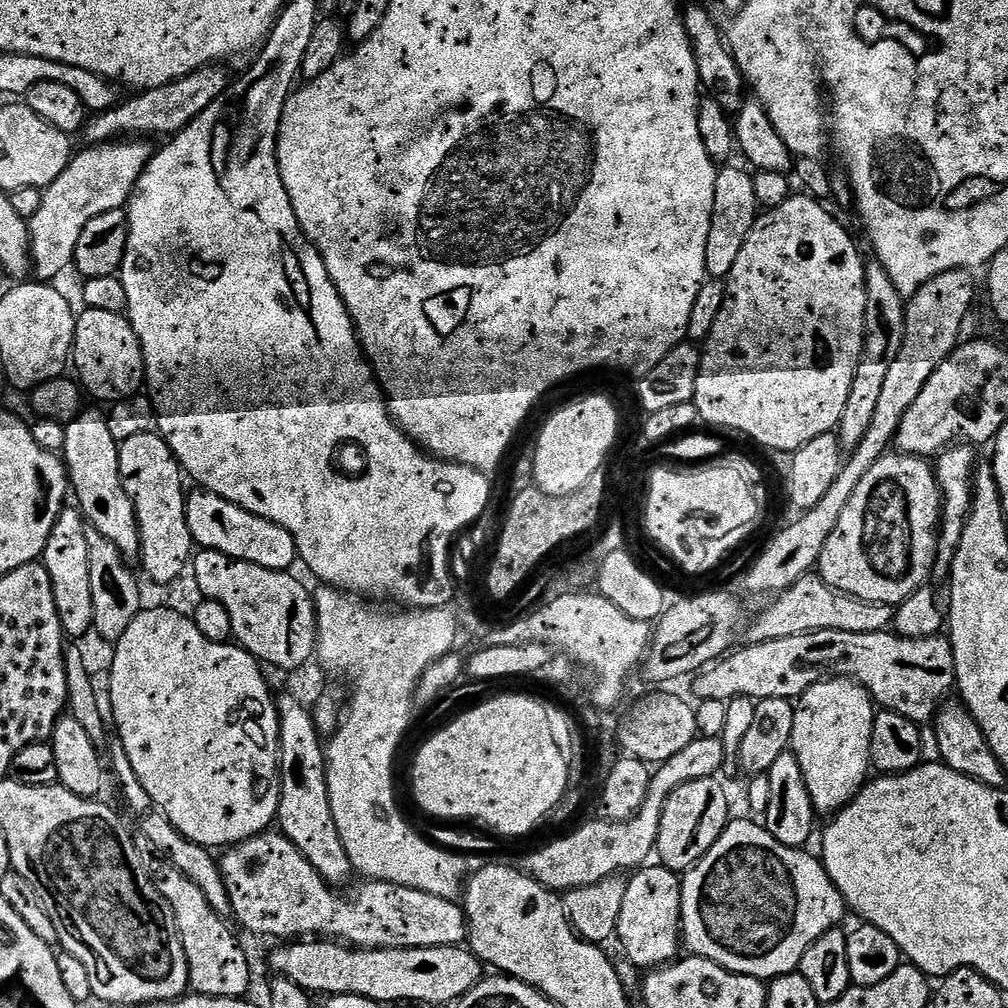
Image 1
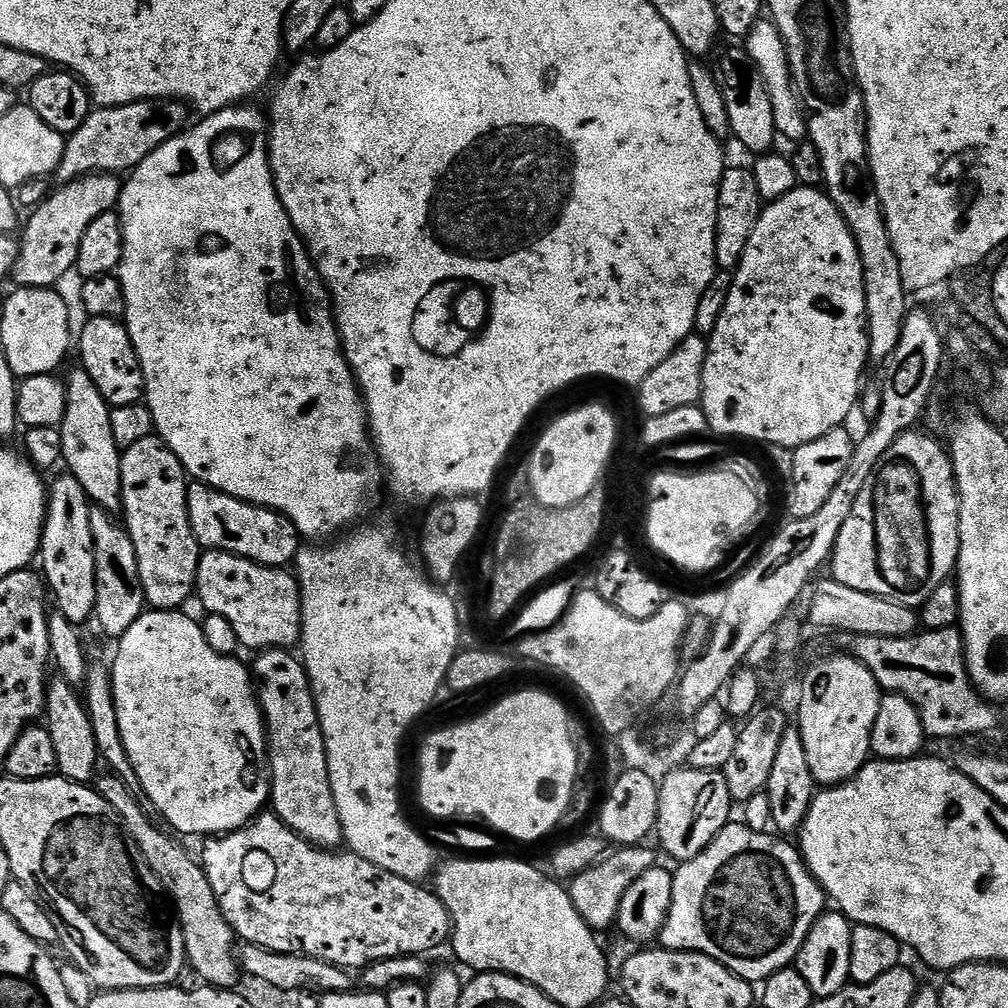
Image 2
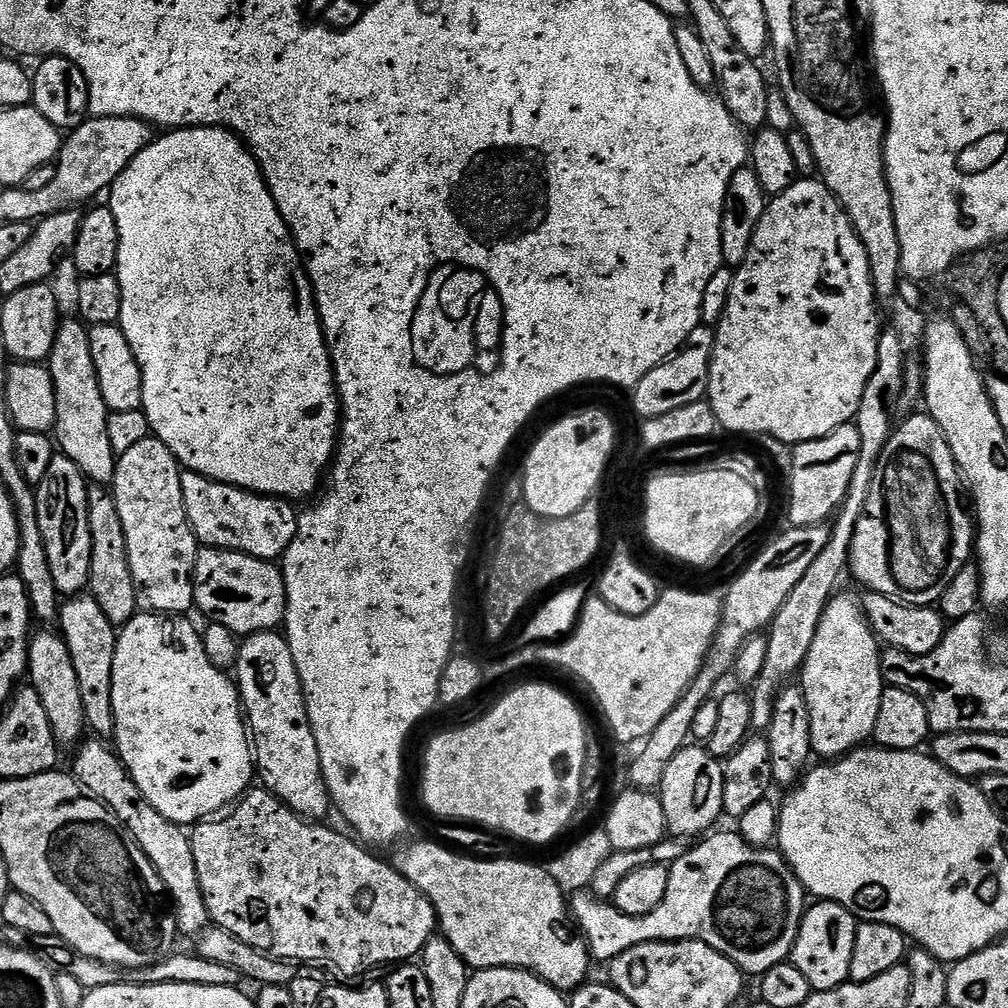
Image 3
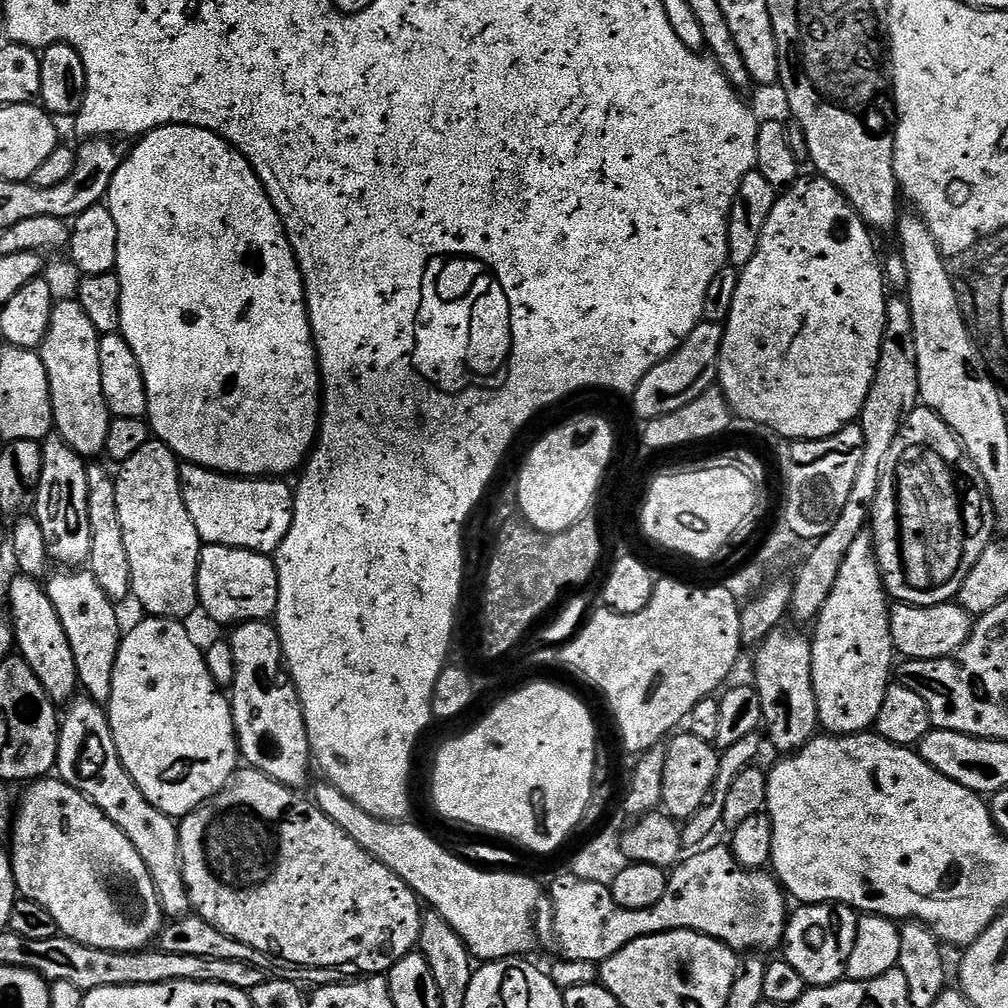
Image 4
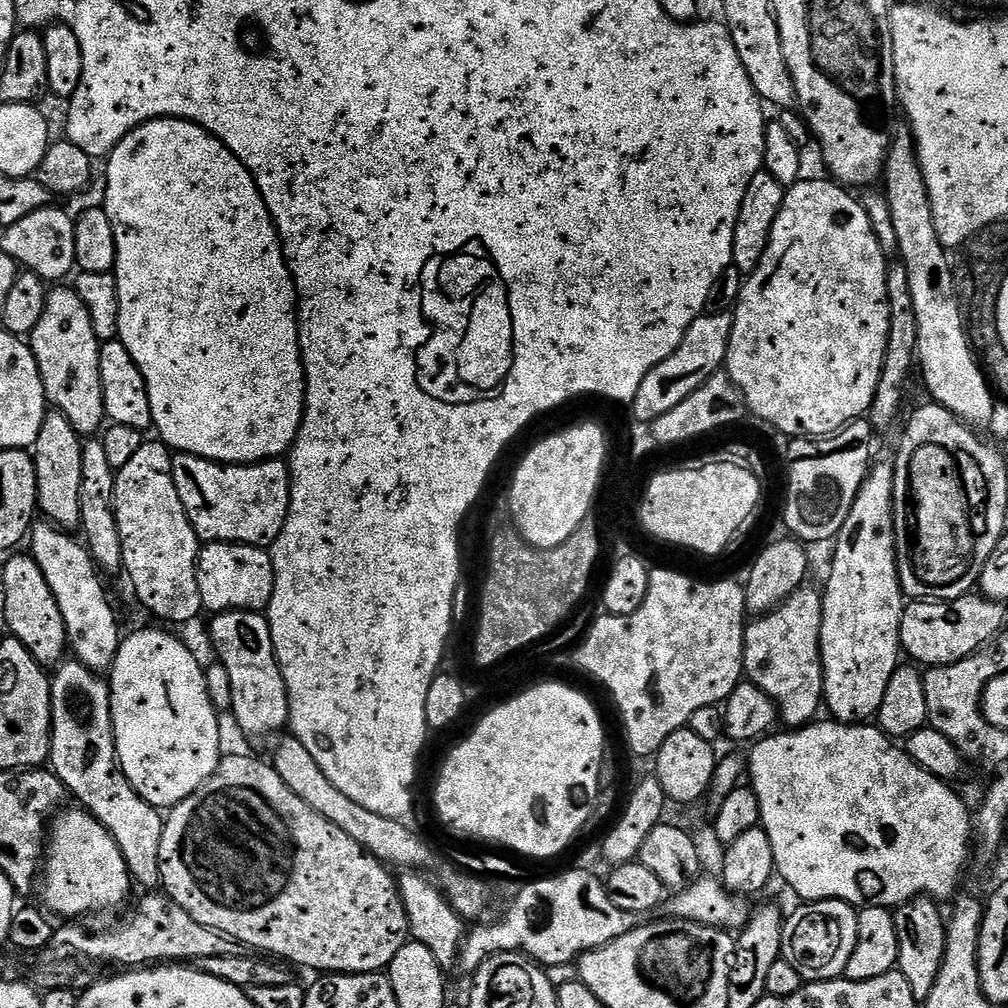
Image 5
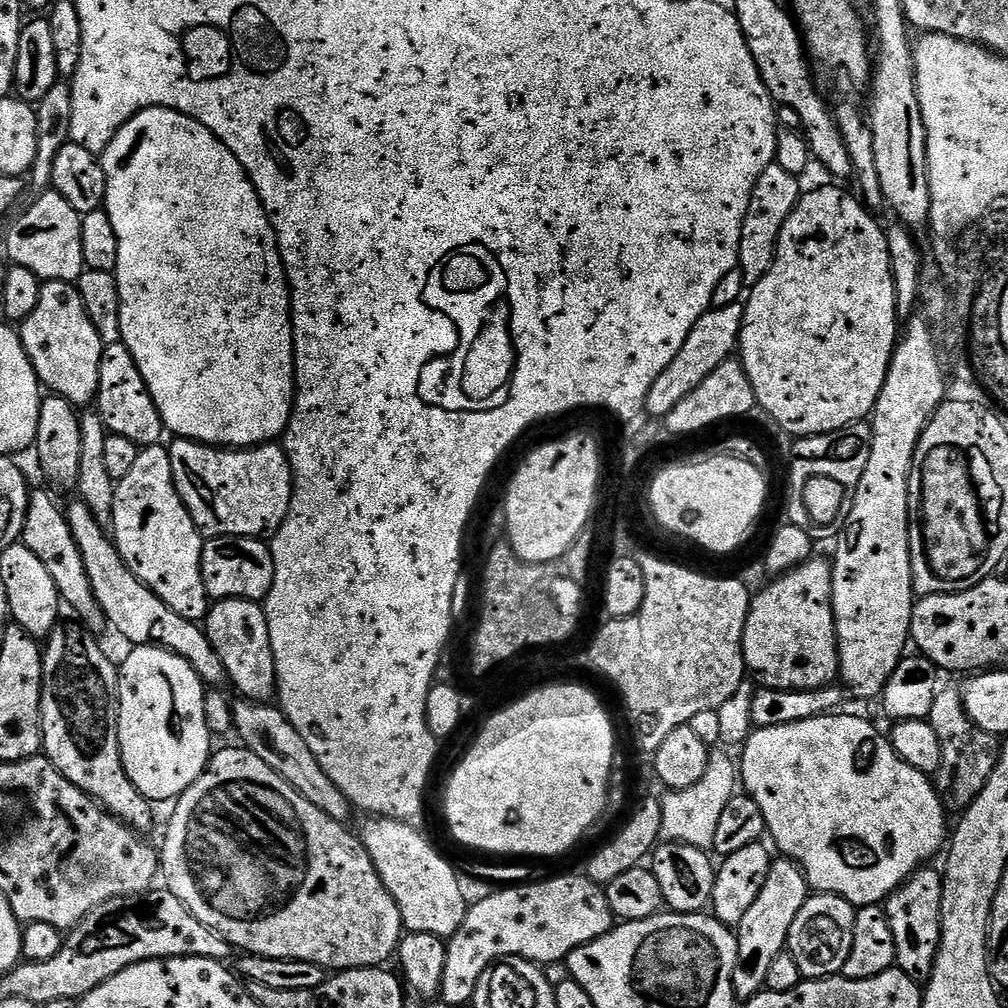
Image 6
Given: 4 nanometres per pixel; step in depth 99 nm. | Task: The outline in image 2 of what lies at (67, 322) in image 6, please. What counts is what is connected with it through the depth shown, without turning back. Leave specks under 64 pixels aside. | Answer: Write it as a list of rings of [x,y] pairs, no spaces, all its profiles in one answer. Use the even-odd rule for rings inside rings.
[[[76,366],[66,376],[66,406],[64,420],[59,430],[62,434],[63,463],[68,464],[67,471],[86,490],[89,501],[97,508],[104,508],[113,514],[121,511],[122,482],[120,481],[120,458],[122,450],[114,442],[114,432],[110,430],[110,414],[112,409],[98,394],[98,386],[86,374],[82,366]]]

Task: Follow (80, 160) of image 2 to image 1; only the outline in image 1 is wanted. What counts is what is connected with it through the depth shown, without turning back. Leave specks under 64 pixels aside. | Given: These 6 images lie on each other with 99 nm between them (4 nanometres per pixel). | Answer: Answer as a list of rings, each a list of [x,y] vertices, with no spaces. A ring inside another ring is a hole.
[[[209,66],[191,72],[180,80],[174,80],[171,84],[163,84],[157,88],[149,88],[139,94],[125,99],[115,108],[107,108],[105,112],[97,112],[87,121],[89,145],[106,144],[117,138],[153,138],[152,136],[164,136],[171,138],[181,132],[202,110],[206,110],[219,96],[230,86],[230,79],[223,72],[223,67]]]

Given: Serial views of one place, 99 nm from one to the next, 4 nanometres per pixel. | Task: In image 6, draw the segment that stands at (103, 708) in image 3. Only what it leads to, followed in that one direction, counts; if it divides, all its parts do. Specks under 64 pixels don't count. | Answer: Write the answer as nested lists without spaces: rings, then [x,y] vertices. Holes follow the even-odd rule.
[[[33,491],[29,495],[22,542],[27,548],[34,550],[34,554],[38,554],[38,558],[42,558],[42,562],[50,570],[50,578],[54,578],[54,582],[58,586],[61,601],[67,607],[69,604],[80,615],[77,616],[79,623],[83,624],[89,632],[103,633],[103,628],[106,628],[104,612],[90,586],[90,578],[86,574],[86,566],[82,562],[82,554],[78,550],[78,542],[68,525],[65,509],[59,508],[55,498],[51,496],[53,493],[48,492]]]

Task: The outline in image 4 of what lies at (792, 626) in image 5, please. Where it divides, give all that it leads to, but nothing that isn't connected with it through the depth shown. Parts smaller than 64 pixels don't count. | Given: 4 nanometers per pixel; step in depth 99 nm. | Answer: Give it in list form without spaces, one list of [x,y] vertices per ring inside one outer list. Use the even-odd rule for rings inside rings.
[[[784,631],[771,632],[755,649],[754,687],[762,702],[762,728],[767,743],[769,740],[780,754],[791,754],[816,739],[820,719],[812,681],[812,641],[800,632]]]

